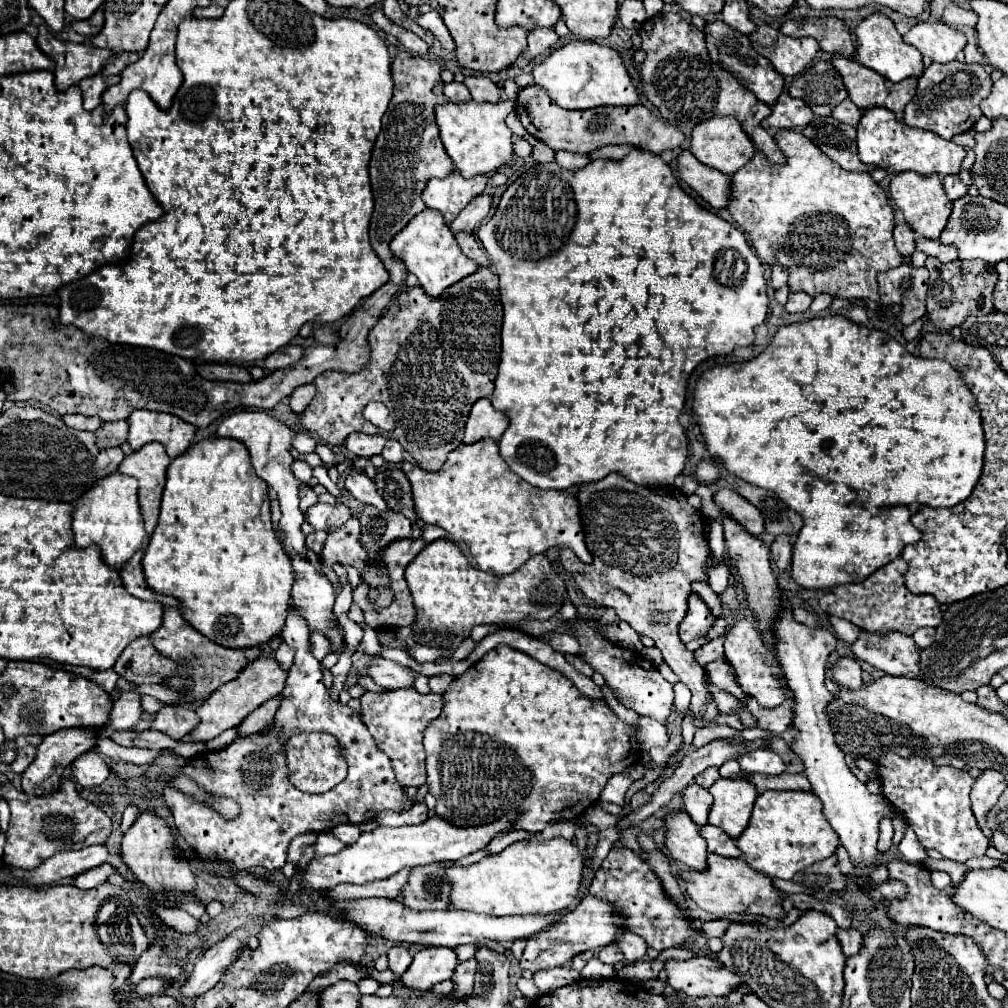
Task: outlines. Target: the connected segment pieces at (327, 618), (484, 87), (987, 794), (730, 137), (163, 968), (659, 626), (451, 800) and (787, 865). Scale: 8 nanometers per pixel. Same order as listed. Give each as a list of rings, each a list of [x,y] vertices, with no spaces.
[[[289,552],[289,558],[293,562],[293,572],[295,572],[295,582],[293,582],[293,592],[291,592],[293,608],[307,622],[311,632],[319,632],[331,642],[331,652],[339,652],[341,646],[345,644],[345,640],[343,640],[343,632],[337,628],[337,618],[333,614],[335,590],[333,590],[331,582],[327,580],[325,574],[321,574],[309,560],[305,560],[297,552]]]
[[[467,76],[465,86],[469,88],[475,102],[491,102],[491,104],[499,102],[501,96],[499,86],[491,82],[487,76]]]
[[[997,770],[981,772],[981,776],[975,780],[975,786],[971,790],[971,802],[973,802],[973,814],[977,818],[977,824],[982,832],[992,838],[992,832],[987,828],[987,814],[997,804],[1001,792],[1007,788],[1007,782],[1003,780],[1003,774]]]
[[[715,116],[695,126],[693,136],[691,136],[691,152],[705,166],[721,170],[723,174],[735,174],[739,168],[743,168],[753,158],[755,148],[749,136],[743,132],[741,124],[733,116]]]
[[[153,944],[153,946],[149,946],[149,950],[145,950],[141,954],[141,958],[135,964],[135,970],[133,970],[131,978],[127,980],[127,984],[133,986],[133,984],[137,984],[145,978],[153,978],[153,976],[157,976],[157,978],[163,976],[165,980],[171,980],[171,984],[173,984],[179,980],[181,974],[183,974],[183,970],[179,966],[171,964],[171,958],[163,952],[163,946]]]
[[[617,472],[579,486],[577,500],[593,564],[581,564],[571,550],[561,554],[561,564],[573,574],[579,590],[589,600],[605,608],[615,608],[617,616],[637,634],[649,636],[655,642],[669,668],[693,692],[691,712],[701,714],[705,724],[713,724],[719,712],[715,702],[707,702],[705,670],[697,666],[693,652],[679,640],[679,624],[687,614],[687,598],[693,592],[691,584],[705,582],[707,570],[715,560],[705,538],[707,522],[703,514],[689,506],[687,498],[675,490],[659,494],[629,482]]]
[[[499,644],[497,648],[487,652],[485,658],[481,658],[477,664],[473,664],[465,674],[457,676],[449,684],[443,698],[445,698],[443,714],[435,722],[431,722],[431,726],[427,728],[425,740],[423,740],[425,750],[427,750],[427,786],[429,786],[429,792],[437,798],[437,808],[435,808],[437,816],[451,820],[451,824],[457,824],[457,826],[475,826],[475,824],[483,824],[483,822],[495,822],[497,818],[503,818],[505,814],[509,814],[513,810],[523,812],[523,816],[519,818],[519,824],[529,832],[539,832],[547,824],[559,822],[561,818],[573,820],[573,818],[581,816],[581,812],[587,806],[591,806],[599,800],[601,790],[605,788],[607,780],[613,774],[621,774],[623,770],[627,770],[629,766],[633,766],[639,760],[639,756],[633,756],[633,742],[635,742],[633,728],[629,728],[629,724],[619,720],[603,700],[591,700],[591,698],[583,696],[573,686],[573,682],[569,678],[565,678],[557,670],[541,664],[539,660],[531,658],[529,654],[513,650],[507,644]]]
[[[763,792],[755,800],[749,826],[735,840],[745,860],[757,872],[773,878],[791,880],[803,868],[829,858],[837,846],[839,836],[823,814],[823,804],[811,792]]]

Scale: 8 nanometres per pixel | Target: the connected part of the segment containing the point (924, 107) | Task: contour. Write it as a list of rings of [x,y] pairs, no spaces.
[[[947,62],[947,64],[931,64],[923,76],[919,78],[915,98],[905,106],[905,124],[921,130],[929,130],[939,134],[945,140],[951,140],[955,134],[967,132],[975,126],[981,116],[979,102],[983,96],[991,92],[991,78],[981,64],[965,64],[965,62]]]

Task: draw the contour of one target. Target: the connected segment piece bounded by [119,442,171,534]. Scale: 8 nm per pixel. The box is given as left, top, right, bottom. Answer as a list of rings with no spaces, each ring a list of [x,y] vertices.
[[[151,442],[141,450],[125,456],[119,466],[119,472],[139,480],[139,506],[147,534],[151,534],[157,526],[161,494],[165,488],[165,472],[169,464],[171,458],[167,456],[165,446],[159,442]]]

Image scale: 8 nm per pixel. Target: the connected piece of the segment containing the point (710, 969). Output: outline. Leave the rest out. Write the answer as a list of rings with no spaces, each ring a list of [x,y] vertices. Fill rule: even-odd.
[[[693,958],[687,962],[667,960],[667,984],[683,990],[687,996],[729,996],[741,984],[741,978],[711,958]]]

